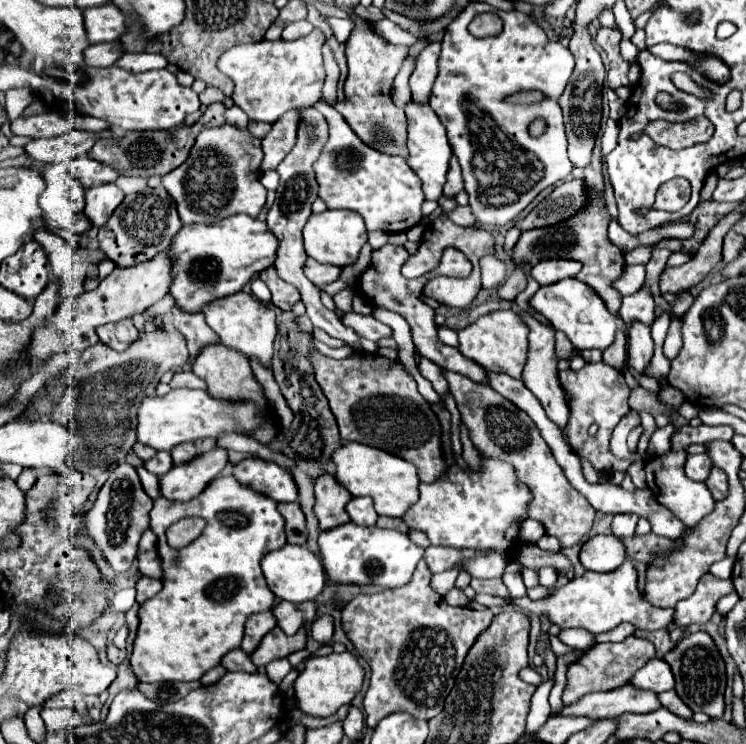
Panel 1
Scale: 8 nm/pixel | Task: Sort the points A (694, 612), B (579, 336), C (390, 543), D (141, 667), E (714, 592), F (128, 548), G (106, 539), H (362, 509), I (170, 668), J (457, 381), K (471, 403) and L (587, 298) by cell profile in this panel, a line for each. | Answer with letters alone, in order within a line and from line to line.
A E
B L
C
D I
F G
H
J K

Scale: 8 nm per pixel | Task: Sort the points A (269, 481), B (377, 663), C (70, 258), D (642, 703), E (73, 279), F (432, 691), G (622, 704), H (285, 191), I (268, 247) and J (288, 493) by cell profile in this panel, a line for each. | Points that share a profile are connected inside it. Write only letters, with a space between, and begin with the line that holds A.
A J
B F
C E
D G
H
I

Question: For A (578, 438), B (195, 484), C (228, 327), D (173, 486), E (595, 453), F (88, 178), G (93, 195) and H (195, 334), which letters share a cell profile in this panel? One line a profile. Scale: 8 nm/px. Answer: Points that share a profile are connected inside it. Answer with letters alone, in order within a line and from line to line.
A E
B D
C
F
G
H

